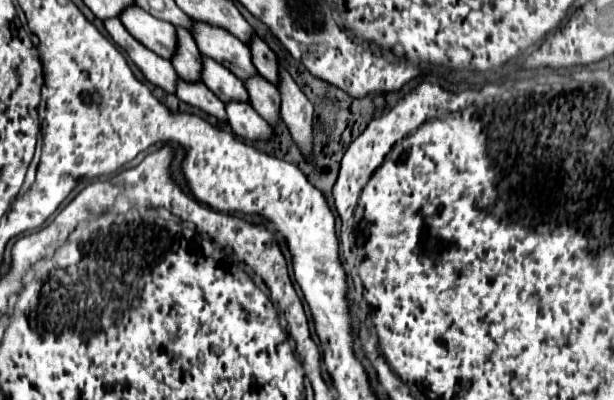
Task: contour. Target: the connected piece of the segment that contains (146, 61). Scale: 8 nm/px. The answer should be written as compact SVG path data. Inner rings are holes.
M118 18L106 20L104 26L110 38L128 54L128 58L136 64L136 68L140 68L140 72L150 84L162 88L168 94L174 94L174 82L178 82L178 74L174 66L170 66L170 60L160 58L144 44L140 44L136 38L132 38Z

